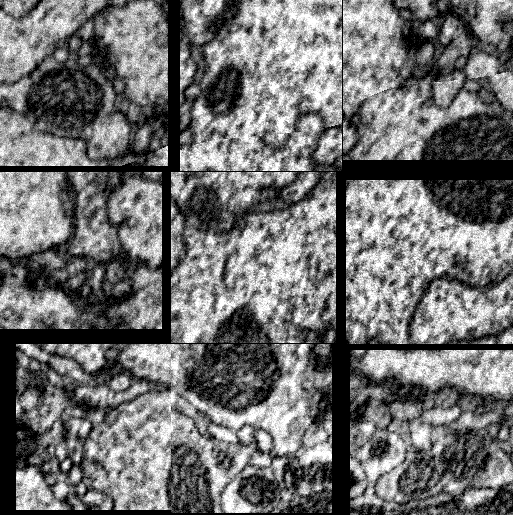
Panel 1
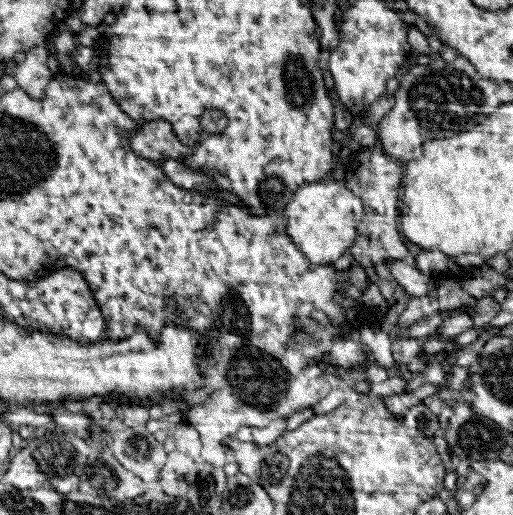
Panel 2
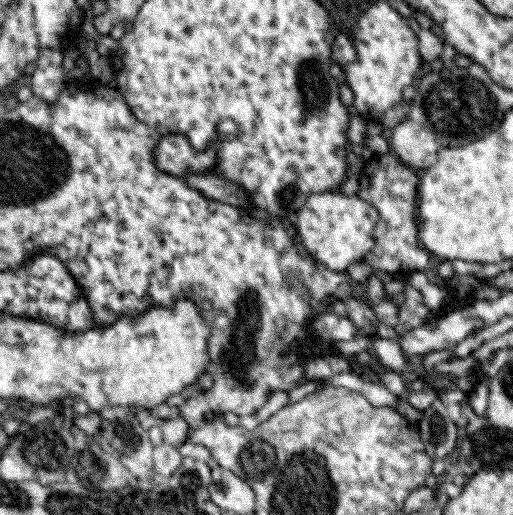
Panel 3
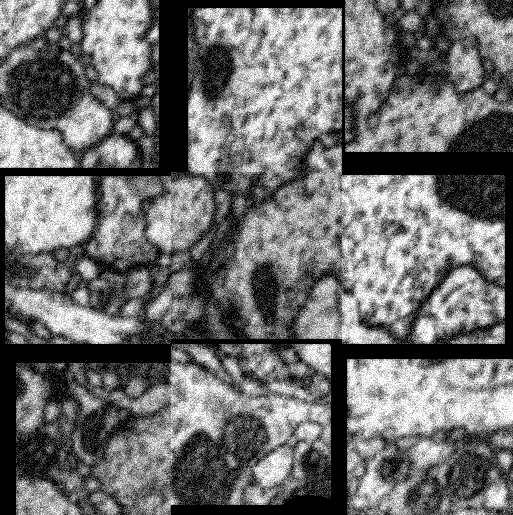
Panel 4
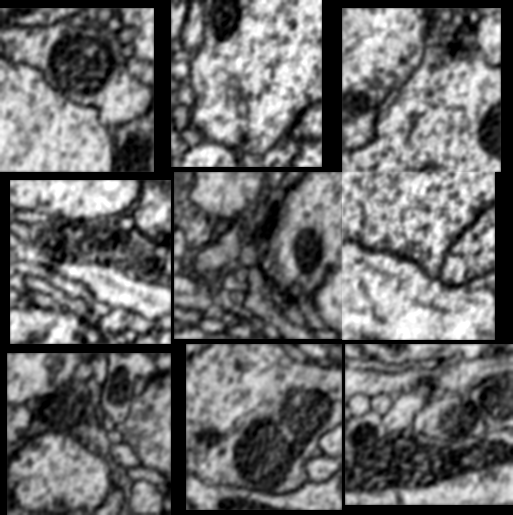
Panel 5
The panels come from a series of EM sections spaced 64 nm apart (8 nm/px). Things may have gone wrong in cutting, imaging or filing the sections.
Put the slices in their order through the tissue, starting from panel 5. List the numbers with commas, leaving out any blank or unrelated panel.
5, 4, 3, 2, 1

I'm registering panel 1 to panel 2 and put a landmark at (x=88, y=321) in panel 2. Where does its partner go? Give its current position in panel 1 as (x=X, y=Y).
(x=425, y=325)

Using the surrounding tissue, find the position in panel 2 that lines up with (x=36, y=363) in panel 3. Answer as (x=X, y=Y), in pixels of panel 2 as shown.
(x=51, y=372)

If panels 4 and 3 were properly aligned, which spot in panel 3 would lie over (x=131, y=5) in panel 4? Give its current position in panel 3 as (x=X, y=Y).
(x=369, y=22)

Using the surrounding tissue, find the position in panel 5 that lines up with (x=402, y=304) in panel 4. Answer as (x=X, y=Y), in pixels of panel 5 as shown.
(x=434, y=243)

